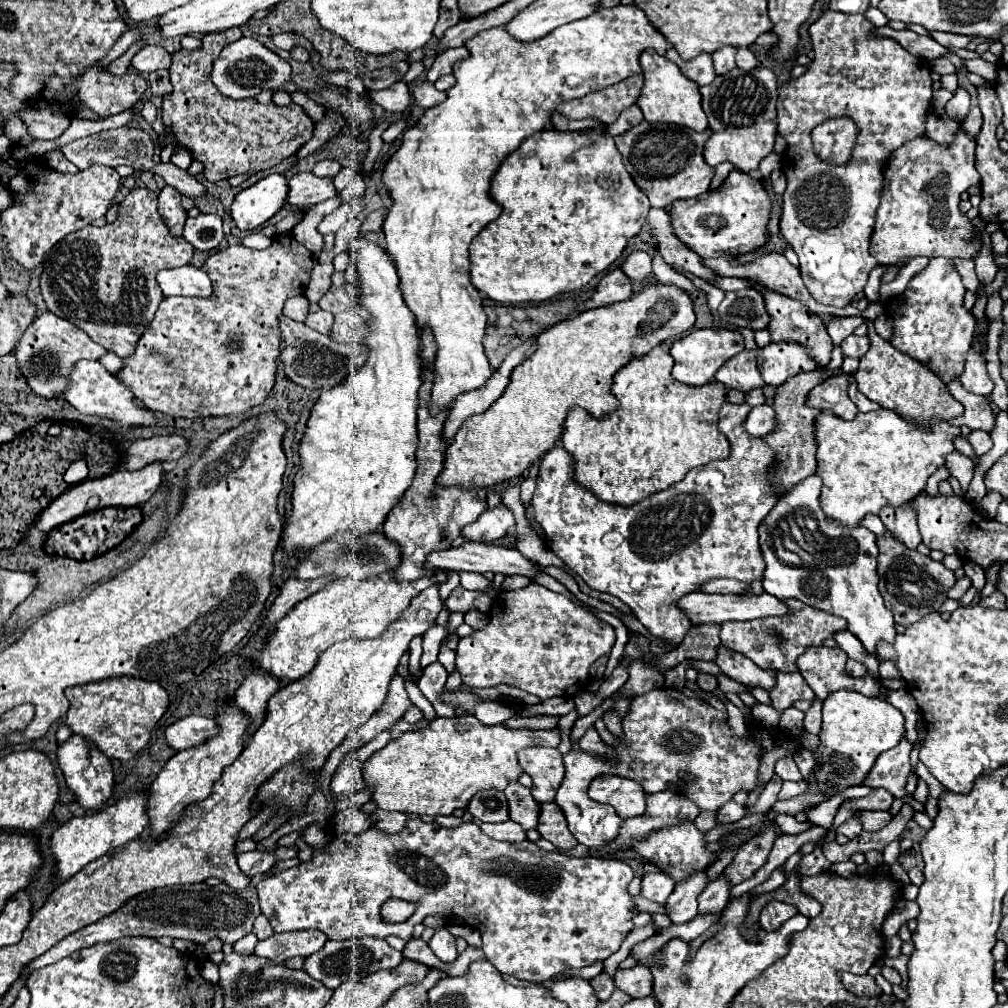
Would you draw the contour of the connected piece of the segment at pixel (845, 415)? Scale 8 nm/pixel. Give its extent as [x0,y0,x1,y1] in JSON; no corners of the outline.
[805,373,857,421]

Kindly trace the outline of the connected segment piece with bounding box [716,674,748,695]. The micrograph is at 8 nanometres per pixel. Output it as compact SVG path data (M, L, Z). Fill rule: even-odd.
M721 674L717 675L717 681L720 689L725 693L733 693L736 695L740 695L740 693L748 692L748 689L745 685L740 684L729 677Z

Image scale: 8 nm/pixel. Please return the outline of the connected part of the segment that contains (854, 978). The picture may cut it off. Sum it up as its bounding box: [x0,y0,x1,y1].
[837,971,883,997]

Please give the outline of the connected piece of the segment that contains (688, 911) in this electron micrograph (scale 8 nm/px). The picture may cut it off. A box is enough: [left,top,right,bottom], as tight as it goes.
[665,873,707,925]

